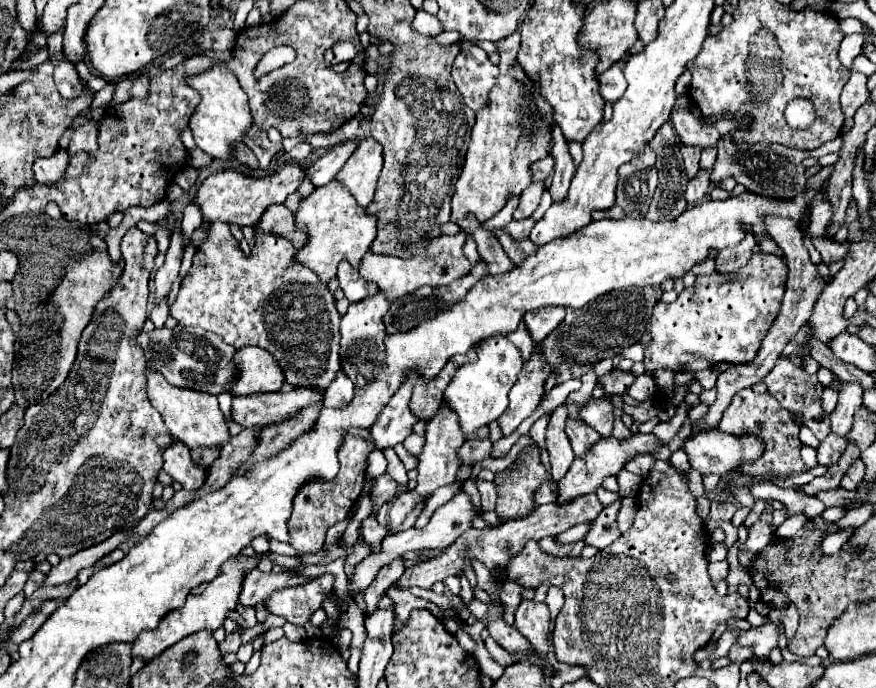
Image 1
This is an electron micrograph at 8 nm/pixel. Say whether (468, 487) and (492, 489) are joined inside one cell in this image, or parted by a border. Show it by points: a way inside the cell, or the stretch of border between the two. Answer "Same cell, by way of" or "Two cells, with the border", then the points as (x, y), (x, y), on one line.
Two cells, with the border (475, 480), (478, 490), (480, 492), (482, 510), (484, 511)

